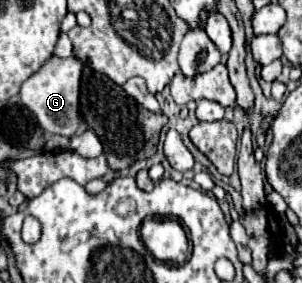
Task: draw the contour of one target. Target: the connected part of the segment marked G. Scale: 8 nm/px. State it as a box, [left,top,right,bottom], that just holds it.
[20,57,82,137]

